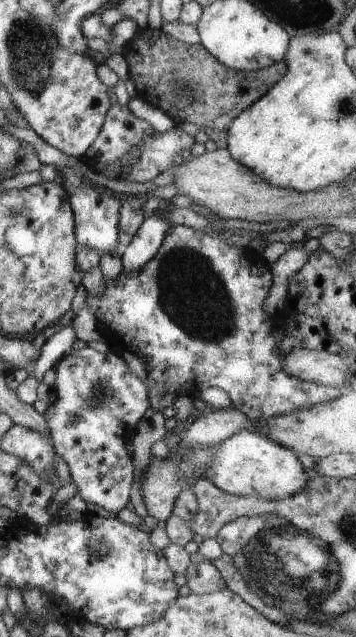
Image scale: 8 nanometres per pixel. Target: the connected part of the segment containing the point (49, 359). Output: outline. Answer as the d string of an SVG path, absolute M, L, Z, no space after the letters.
M66 319L63 321L63 329L51 336L43 344L40 358L36 361L32 371L37 376L37 379L42 381L46 371L53 369L54 364L59 363L59 360L67 353L67 350L72 348L72 344L76 339L75 328Z

